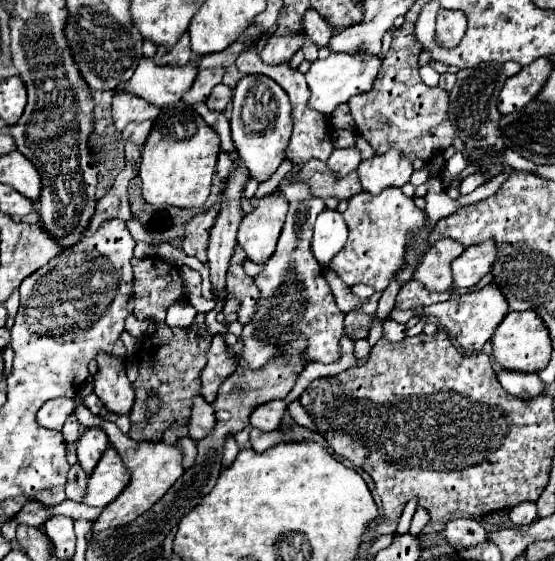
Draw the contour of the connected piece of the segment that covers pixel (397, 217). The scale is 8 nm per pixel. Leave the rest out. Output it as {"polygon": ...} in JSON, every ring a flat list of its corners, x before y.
{"polygon":[[386,188,382,194,372,196,368,192,360,192,348,200,348,208,342,214,348,224,348,242,332,258,330,268,344,280,348,286,368,284,376,292,384,292,390,280,404,268,408,234,418,234,424,226,426,214,416,208,414,198,406,196,400,188]]}

